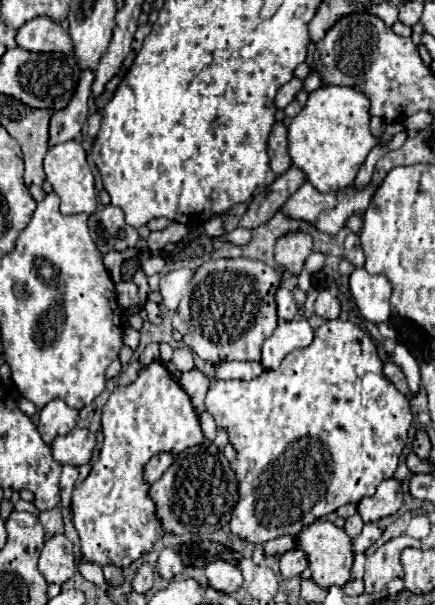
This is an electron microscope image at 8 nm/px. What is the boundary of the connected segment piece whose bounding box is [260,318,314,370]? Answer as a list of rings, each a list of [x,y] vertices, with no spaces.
[[[304,318],[280,320],[274,334],[262,346],[262,366],[266,370],[276,370],[286,354],[296,348],[306,348],[314,338],[314,330]]]

